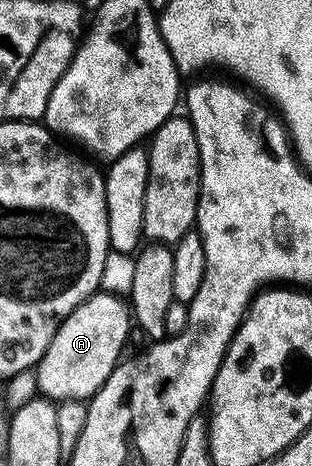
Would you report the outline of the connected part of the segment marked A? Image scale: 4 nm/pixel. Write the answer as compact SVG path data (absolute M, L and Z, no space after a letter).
M97 293L91 299L74 309L70 317L58 329L50 349L44 354L44 359L37 370L39 394L45 400L57 399L57 404L68 402L91 401L106 385L106 381L114 373L114 369L119 367L122 356L125 354L124 346L128 343L128 334L134 331L133 312L129 304L121 296Z

